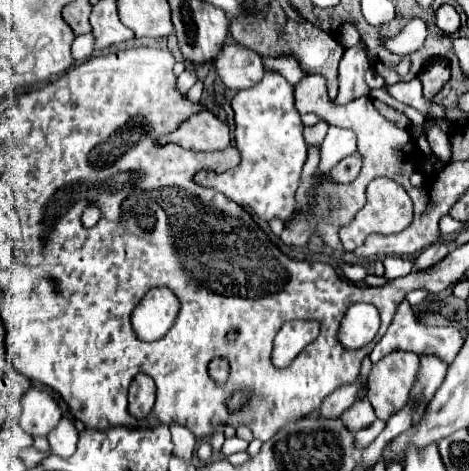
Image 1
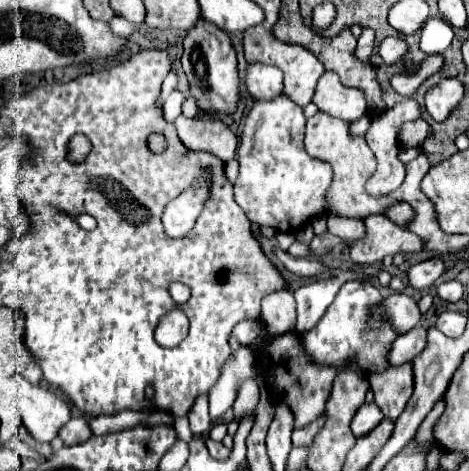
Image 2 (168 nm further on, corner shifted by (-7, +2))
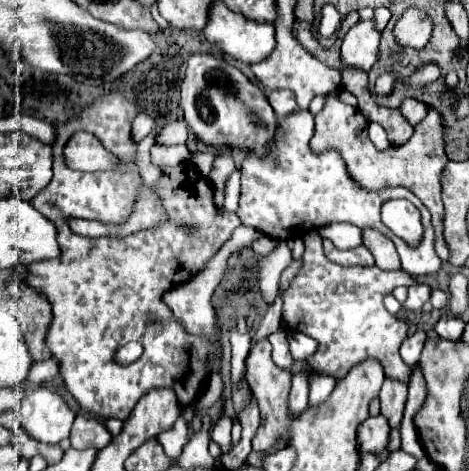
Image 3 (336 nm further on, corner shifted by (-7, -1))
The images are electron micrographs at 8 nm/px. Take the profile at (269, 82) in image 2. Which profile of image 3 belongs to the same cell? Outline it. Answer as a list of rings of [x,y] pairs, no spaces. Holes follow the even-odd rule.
[[[276,89],[276,91],[268,91],[266,93],[272,109],[276,111],[276,115],[282,119],[282,117],[288,117],[288,113],[294,113],[294,111],[300,111],[300,107],[296,105],[296,99],[294,95],[288,91],[288,89]]]

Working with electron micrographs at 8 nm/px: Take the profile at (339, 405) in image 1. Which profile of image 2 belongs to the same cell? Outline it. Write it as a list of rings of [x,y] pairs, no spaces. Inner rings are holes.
[[[324,414],[318,416],[314,422],[310,422],[308,426],[304,426],[300,430],[294,430],[292,444],[294,446],[310,446],[312,444],[312,438],[320,432],[320,426],[324,426]]]

